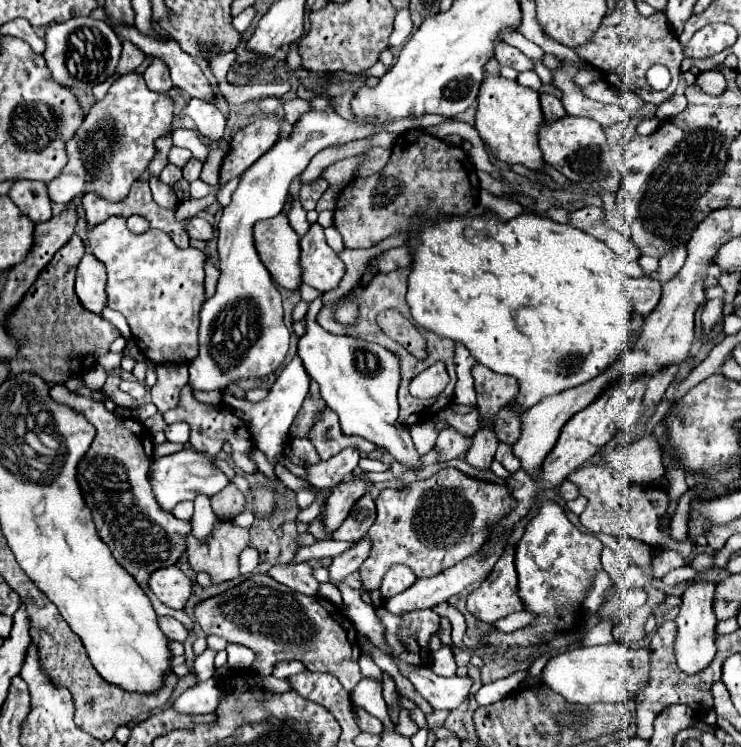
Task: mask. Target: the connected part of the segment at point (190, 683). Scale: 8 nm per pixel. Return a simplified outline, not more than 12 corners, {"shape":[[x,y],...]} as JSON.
{"shape":[[194,674],[180,678],[169,699],[168,705],[184,691],[197,684]]}

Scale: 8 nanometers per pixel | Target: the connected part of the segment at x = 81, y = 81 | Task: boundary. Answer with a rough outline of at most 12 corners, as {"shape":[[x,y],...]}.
{"shape":[[74,17],[46,29],[56,83],[110,79],[122,41],[106,21]]}

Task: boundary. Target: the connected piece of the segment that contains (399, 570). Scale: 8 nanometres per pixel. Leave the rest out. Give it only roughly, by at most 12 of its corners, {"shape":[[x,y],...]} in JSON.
{"shape":[[392,565],[382,579],[384,599],[406,591],[418,577],[406,565]]}

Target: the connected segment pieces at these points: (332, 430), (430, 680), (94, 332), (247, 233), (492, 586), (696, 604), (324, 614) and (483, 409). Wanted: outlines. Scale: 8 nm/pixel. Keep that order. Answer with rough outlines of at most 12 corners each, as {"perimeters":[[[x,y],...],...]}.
{"perimeters":[[[322,413],[310,441],[322,461],[346,447],[372,453],[376,445],[362,437],[344,435],[336,413]],[[400,665],[432,705],[452,711],[470,693],[470,677],[440,677],[430,667]],[[70,241],[6,319],[18,373],[64,383],[120,331],[74,293]],[[318,91],[220,217],[190,387],[274,373],[290,343],[254,247],[310,159],[379,129]],[[514,547],[468,595],[476,619],[494,623],[524,609]],[[690,583],[676,617],[676,665],[704,671],[716,655],[714,585]],[[270,575],[198,603],[206,635],[362,679],[358,633],[328,599]],[[480,363],[472,367],[484,421],[518,395],[514,377]]]}

